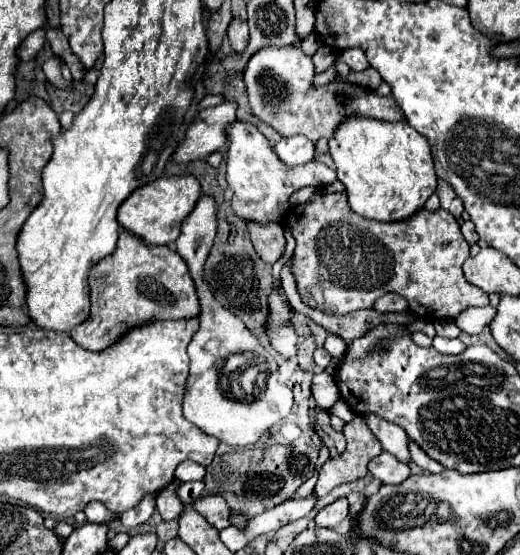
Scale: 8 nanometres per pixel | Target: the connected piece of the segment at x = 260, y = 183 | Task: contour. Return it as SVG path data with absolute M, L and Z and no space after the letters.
M232 121L226 129L226 137L230 141L228 159L226 159L226 165L228 165L226 181L234 193L232 207L236 215L240 215L242 219L258 221L258 223L282 221L284 211L288 211L290 207L288 199L294 191L302 187L320 187L320 185L324 187L336 181L336 173L318 159L312 159L306 165L298 165L298 167L284 165L276 157L268 139L256 129L256 125L248 121Z

